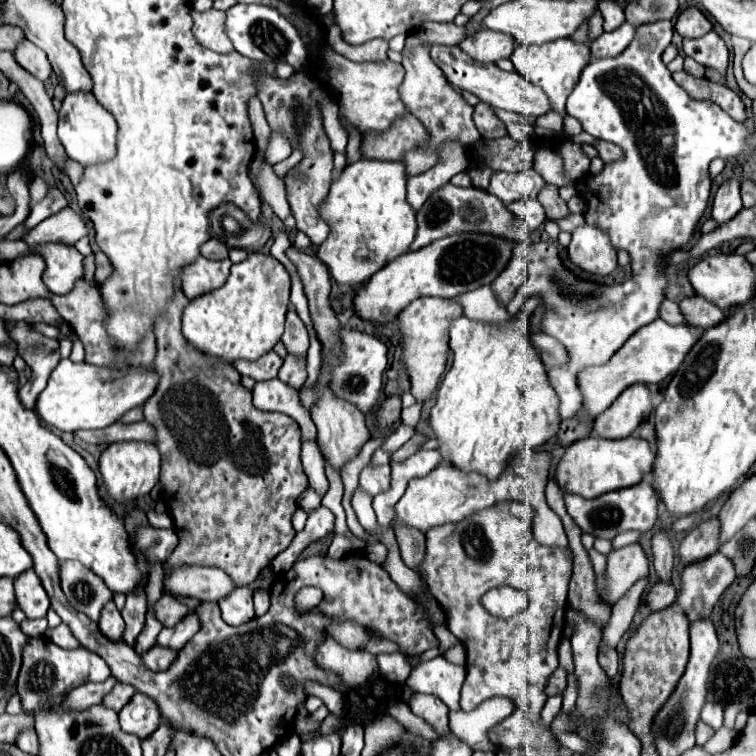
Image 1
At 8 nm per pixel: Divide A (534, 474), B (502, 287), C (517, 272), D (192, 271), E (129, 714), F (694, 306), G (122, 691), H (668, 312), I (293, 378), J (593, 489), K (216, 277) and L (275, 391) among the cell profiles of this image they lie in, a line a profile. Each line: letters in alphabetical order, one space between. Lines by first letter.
A
B C
D K
E
F
G
H
I
J
L

